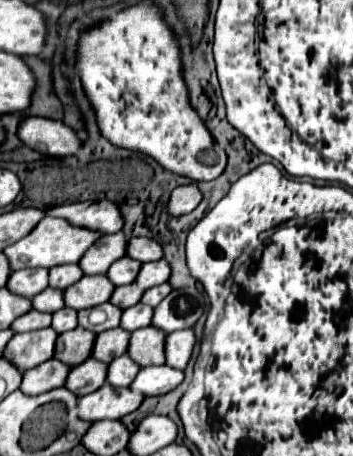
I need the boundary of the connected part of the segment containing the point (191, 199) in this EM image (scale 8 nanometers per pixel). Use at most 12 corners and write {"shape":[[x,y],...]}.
{"shape":[[193,184],[177,186],[167,202],[169,216],[189,214],[201,192]]}

